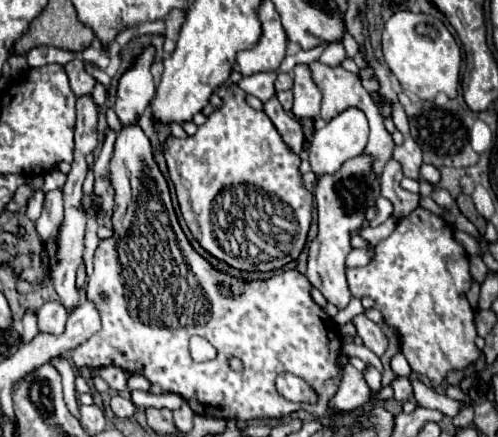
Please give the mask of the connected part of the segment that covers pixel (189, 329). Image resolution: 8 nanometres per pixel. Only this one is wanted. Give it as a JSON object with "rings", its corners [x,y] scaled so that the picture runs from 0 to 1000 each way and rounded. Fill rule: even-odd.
{"rings":[[[299,108],[283,130],[275,130],[271,149],[243,176],[239,185],[239,204],[235,204],[235,231],[231,231],[231,259],[247,286],[247,295],[235,304],[235,323],[231,323],[231,346],[227,346],[227,359],[223,359],[223,378],[219,378],[219,400],[223,400],[223,423],[231,432],[231,483],[223,492],[223,510],[227,510],[227,542],[223,547],[207,547],[203,561],[195,565],[191,574],[191,593],[187,593],[187,629],[179,634],[175,643],[175,684],[183,693],[191,693],[199,721],[203,721],[203,757],[191,762],[179,780],[171,780],[167,789],[159,789],[151,803],[147,803],[147,835],[155,844],[167,844],[167,840],[239,840],[255,854],[275,854],[275,858],[287,858],[303,886],[299,886],[299,899],[307,904],[323,904],[323,899],[351,899],[359,908],[367,908],[376,918],[376,927],[396,945],[396,950],[412,950],[412,954],[432,954],[432,959],[484,959],[484,963],[504,963],[504,959],[568,959],[592,941],[616,941],[633,954],[645,954],[645,959],[677,959],[677,954],[689,954],[693,945],[689,941],[669,941],[661,931],[669,904],[677,899],[681,890],[681,876],[689,867],[689,840],[681,831],[681,817],[685,817],[685,762],[681,762],[681,748],[673,744],[673,735],[624,684],[624,648],[620,638],[600,625],[596,616],[566,616],[552,622],[544,638],[520,638],[520,643],[492,643],[488,634],[472,638],[472,634],[460,634],[452,625],[440,625],[436,616],[428,616],[420,606],[416,593],[408,593],[380,556],[380,547],[371,542],[365,522],[359,515],[355,492],[351,492],[351,478],[347,478],[347,460],[343,460],[343,442],[339,442],[339,423],[319,387],[319,378],[311,373],[307,364],[307,341],[303,341],[303,327],[299,327],[299,314],[287,304],[283,291],[275,291],[275,277],[279,268],[291,259],[291,249],[303,240],[307,222],[311,222],[311,190],[307,190],[307,172],[303,172],[303,144],[307,144],[307,108]],[[203,670],[215,675],[215,684],[203,684]],[[661,757],[673,762],[673,799],[665,794],[665,780],[661,780]],[[388,767],[400,767],[408,776],[416,776],[432,799],[436,799],[436,817],[416,826],[416,831],[392,831],[380,812],[380,776]],[[464,817],[480,817],[484,831],[488,831],[488,844],[484,849],[472,849],[456,835],[456,822]],[[568,849],[584,849],[608,867],[616,867],[616,876],[641,899],[641,918],[633,927],[604,927],[604,922],[584,922],[584,918],[572,918],[564,904],[556,904],[556,890],[552,890],[552,863]]]}

